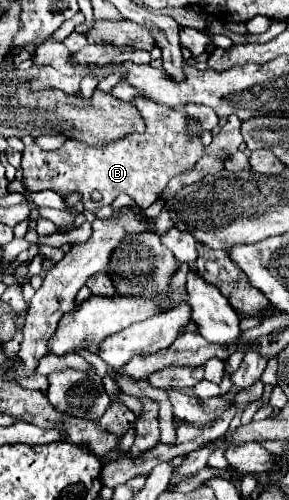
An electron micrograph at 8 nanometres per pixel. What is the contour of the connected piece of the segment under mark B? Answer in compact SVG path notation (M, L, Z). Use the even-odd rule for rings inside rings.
M137 98L131 104L147 122L147 130L143 134L129 134L119 142L97 148L85 146L77 140L65 140L65 144L53 152L45 152L37 144L27 146L21 162L23 186L27 186L29 192L55 190L63 196L69 192L79 192L81 202L91 214L95 214L101 206L111 204L119 194L131 196L139 208L147 208L159 200L159 192L163 192L167 182L183 170L195 166L205 147L197 136L191 138L187 134L185 110L173 110L143 98ZM91 194L94 201L99 201L102 196L103 200L91 202Z

